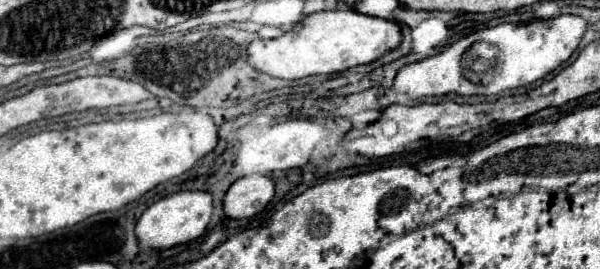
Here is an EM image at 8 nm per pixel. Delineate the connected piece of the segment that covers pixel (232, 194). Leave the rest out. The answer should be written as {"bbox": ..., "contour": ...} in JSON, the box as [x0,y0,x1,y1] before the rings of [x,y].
{"bbox":[223,174,275,218],"contour":[[[253,174],[239,178],[231,184],[223,198],[223,212],[227,218],[251,218],[259,214],[275,194],[275,186],[271,178]]]}

